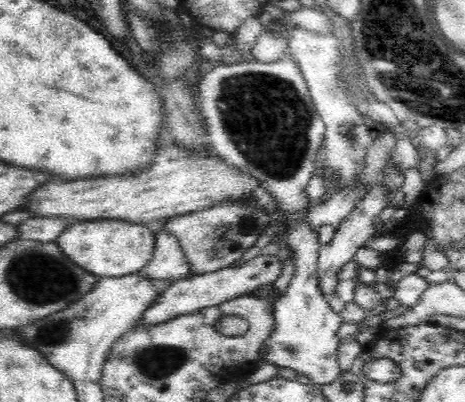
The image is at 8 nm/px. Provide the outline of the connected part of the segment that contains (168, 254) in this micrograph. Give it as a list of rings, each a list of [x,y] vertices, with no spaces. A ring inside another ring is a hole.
[[[165,229],[154,233],[156,245],[153,258],[140,270],[143,277],[153,281],[173,282],[194,274],[190,270],[179,239]]]

